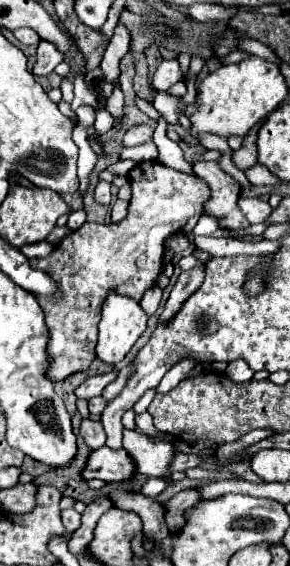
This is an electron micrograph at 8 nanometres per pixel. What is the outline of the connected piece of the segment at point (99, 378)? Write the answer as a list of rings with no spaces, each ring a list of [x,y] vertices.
[[[113,369],[111,373],[105,375],[93,375],[89,379],[85,379],[77,389],[75,389],[75,397],[77,399],[91,399],[95,395],[101,395],[101,391],[105,389],[107,383],[111,383],[117,377],[117,369]]]

